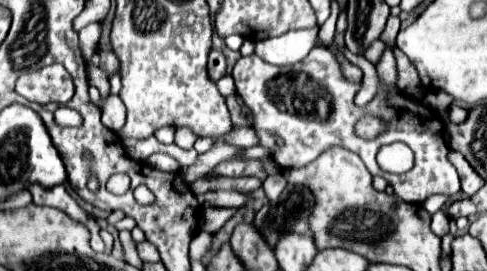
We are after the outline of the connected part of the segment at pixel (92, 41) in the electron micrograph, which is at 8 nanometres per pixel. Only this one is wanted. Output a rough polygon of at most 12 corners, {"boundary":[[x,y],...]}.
{"boundary":[[102,24],[80,30],[80,50],[86,62],[96,54]]}

